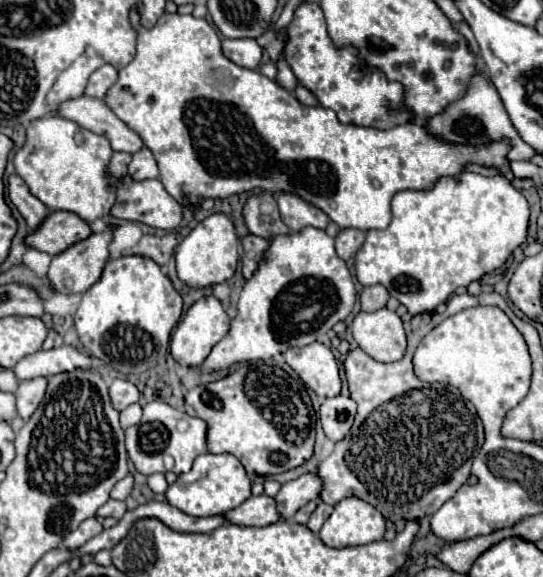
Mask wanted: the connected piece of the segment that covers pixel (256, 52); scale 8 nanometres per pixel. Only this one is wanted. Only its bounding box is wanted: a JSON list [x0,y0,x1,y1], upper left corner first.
[223,39,263,69]

